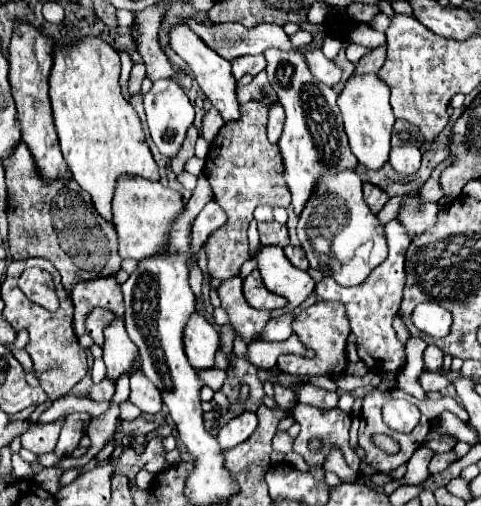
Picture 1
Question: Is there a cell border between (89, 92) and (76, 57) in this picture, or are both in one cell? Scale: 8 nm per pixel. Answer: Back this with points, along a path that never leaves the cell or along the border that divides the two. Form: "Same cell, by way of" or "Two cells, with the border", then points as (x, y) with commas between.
Same cell, by way of (91, 75)

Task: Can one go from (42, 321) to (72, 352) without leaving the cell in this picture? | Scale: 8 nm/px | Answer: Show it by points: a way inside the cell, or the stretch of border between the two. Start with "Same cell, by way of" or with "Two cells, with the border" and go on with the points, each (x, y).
Same cell, by way of (43, 327), (50, 333)

